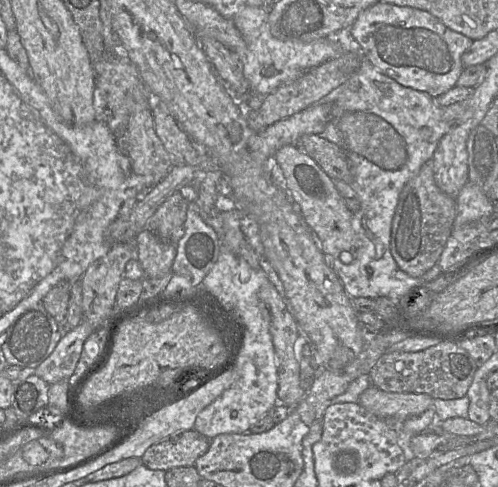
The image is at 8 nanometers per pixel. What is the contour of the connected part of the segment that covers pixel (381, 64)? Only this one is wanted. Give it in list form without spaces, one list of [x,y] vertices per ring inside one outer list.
[[[377,2],[361,12],[347,33],[352,43],[360,49],[362,56],[366,57],[379,71],[399,84],[428,93],[433,98],[456,86],[464,70],[461,56],[473,42],[470,38],[446,27],[427,11],[384,2]]]

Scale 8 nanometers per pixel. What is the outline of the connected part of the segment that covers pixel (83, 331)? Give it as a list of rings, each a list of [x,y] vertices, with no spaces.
[[[83,319],[61,337],[52,353],[35,368],[35,375],[48,384],[69,380],[79,361],[85,340],[95,330]]]

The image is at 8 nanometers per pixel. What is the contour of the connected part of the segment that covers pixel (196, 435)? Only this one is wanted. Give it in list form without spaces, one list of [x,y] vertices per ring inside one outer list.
[[[195,429],[176,431],[151,445],[141,457],[141,463],[149,469],[163,471],[182,466],[194,466],[197,458],[207,452],[210,441],[211,439]]]

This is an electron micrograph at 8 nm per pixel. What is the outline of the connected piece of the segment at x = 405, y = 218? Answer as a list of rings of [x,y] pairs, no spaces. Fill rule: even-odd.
[[[432,159],[426,162],[419,173],[403,187],[392,224],[391,252],[398,267],[411,277],[420,277],[431,269],[439,260],[451,234],[456,217],[456,199],[444,193],[436,184]]]

